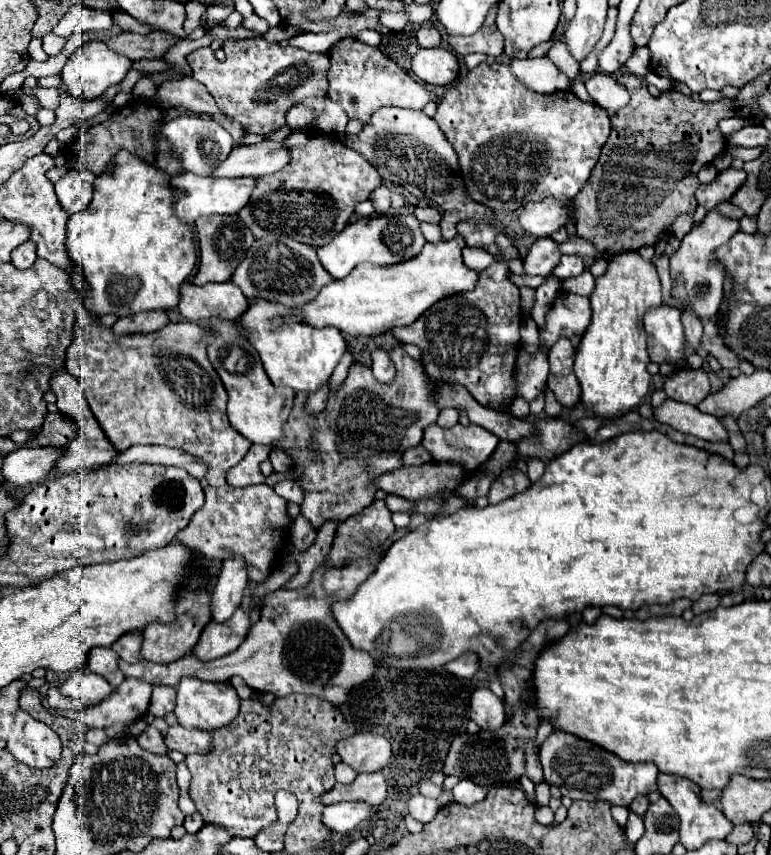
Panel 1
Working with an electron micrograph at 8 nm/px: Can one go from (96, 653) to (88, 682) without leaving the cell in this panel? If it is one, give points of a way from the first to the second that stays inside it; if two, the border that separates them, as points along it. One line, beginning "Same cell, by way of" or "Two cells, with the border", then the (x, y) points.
Two cells, with the border (85, 668), (88, 671), (103, 676), (114, 689)

